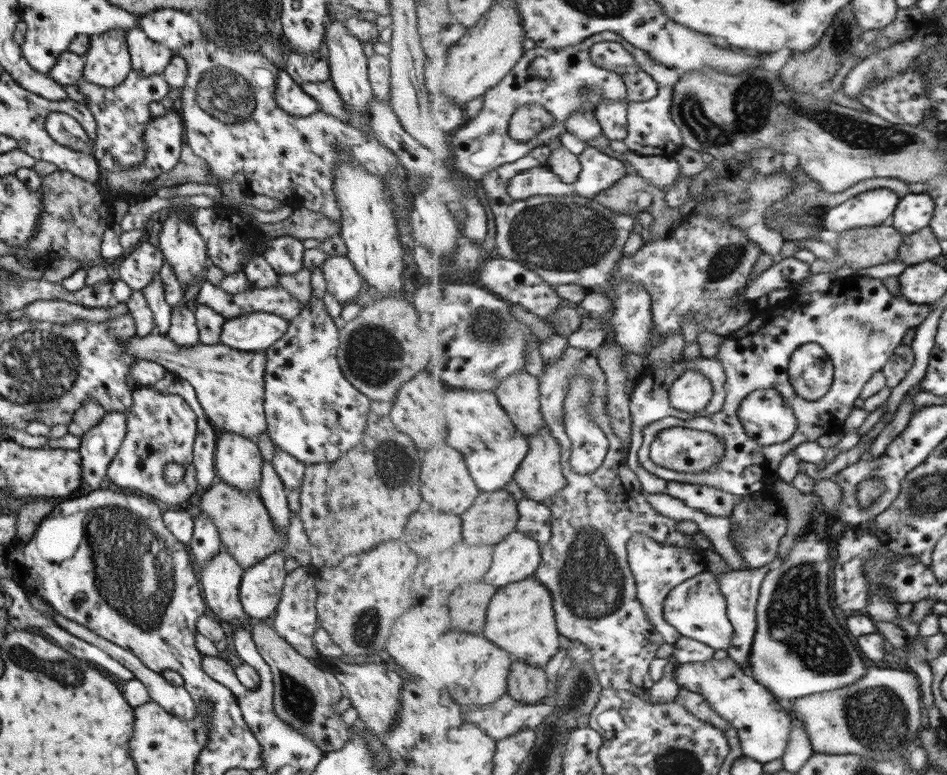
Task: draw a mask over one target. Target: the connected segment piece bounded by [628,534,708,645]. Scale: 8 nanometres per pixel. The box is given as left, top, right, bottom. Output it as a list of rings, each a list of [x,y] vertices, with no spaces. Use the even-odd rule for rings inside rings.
[[[636,534],[629,542],[628,552],[630,567],[638,586],[638,599],[642,602],[649,621],[655,625],[654,627],[660,632],[665,642],[674,645],[682,634],[667,623],[663,616],[665,599],[676,586],[708,570],[705,559],[701,554],[698,556],[693,549],[657,542],[646,534]]]

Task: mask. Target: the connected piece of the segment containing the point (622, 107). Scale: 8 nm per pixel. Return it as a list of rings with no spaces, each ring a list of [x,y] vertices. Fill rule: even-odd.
[[[602,100],[594,113],[602,124],[602,133],[609,140],[624,142],[628,134],[627,105],[618,100]]]

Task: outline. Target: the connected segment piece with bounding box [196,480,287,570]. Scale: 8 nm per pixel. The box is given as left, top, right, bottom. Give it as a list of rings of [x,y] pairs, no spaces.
[[[217,480],[208,488],[202,489],[202,494],[197,497],[196,505],[199,513],[209,515],[217,529],[221,546],[234,556],[235,562],[244,570],[276,550],[283,550],[284,553],[287,548],[287,537],[278,531],[267,514],[258,490],[242,491]]]

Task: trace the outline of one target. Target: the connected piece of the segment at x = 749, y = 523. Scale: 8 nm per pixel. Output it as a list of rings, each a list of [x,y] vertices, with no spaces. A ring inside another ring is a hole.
[[[773,494],[767,497],[769,499],[765,499],[764,503],[752,503],[749,499],[746,499],[748,496],[738,497],[730,517],[733,523],[730,536],[749,569],[763,568],[774,562],[779,556],[779,546],[781,546],[779,542],[787,534],[787,526],[789,526],[787,508],[779,503]],[[754,528],[760,528],[757,534],[750,533],[750,530],[754,530]]]

